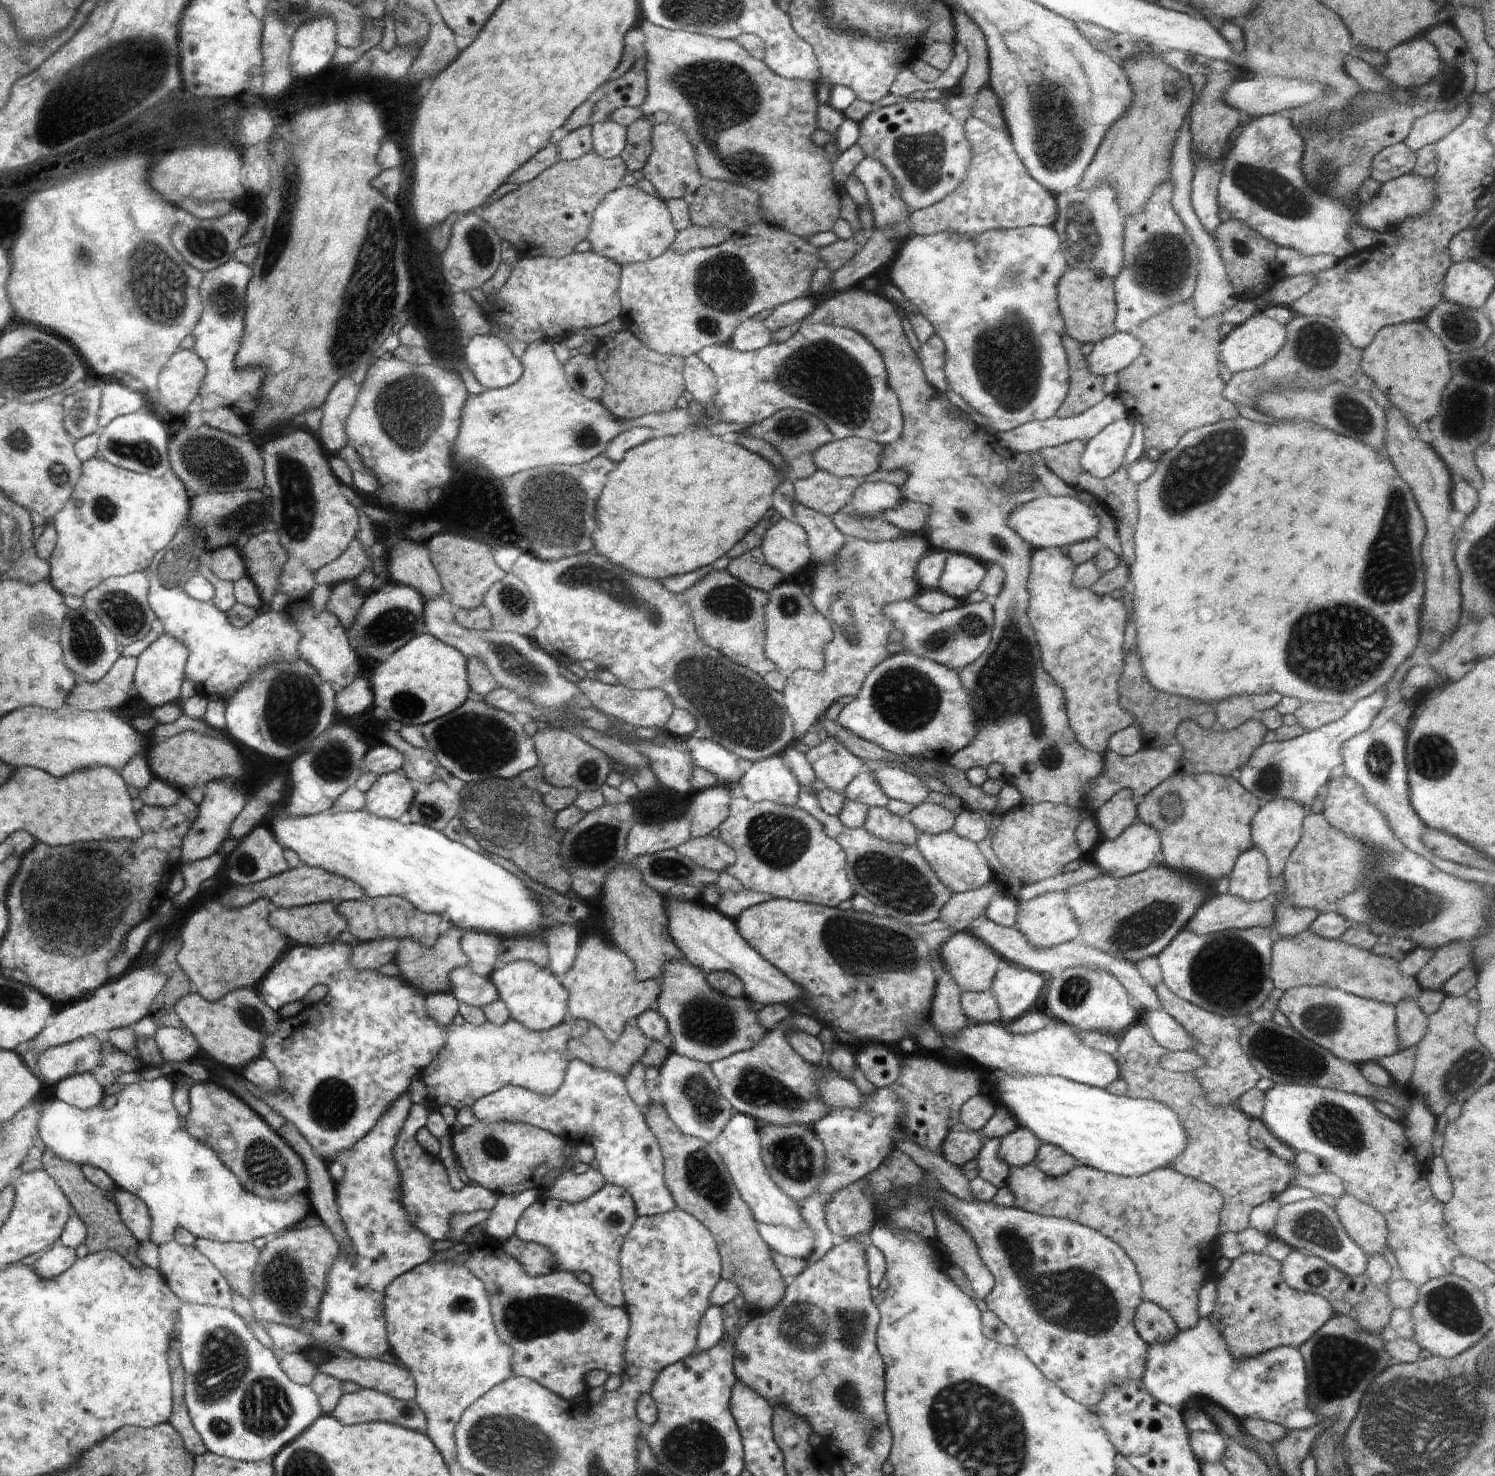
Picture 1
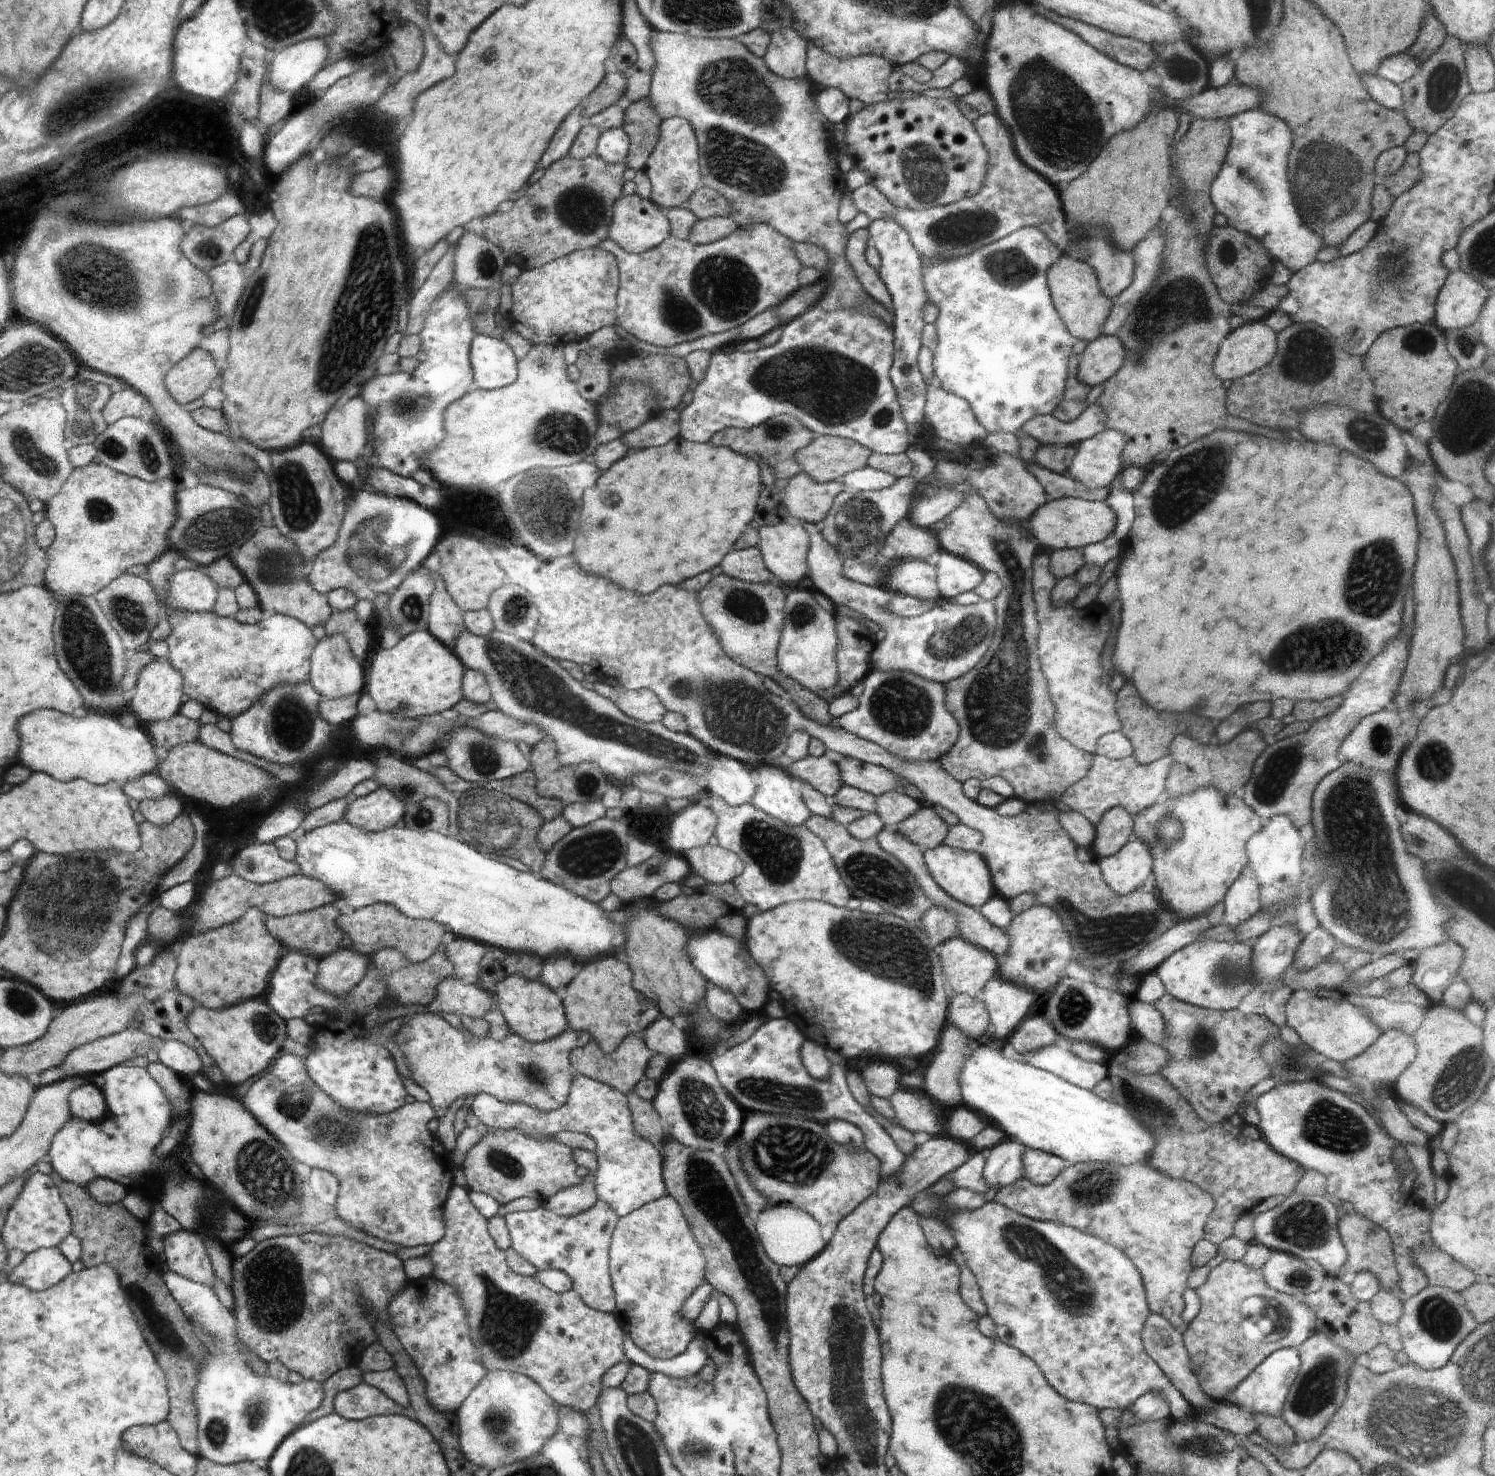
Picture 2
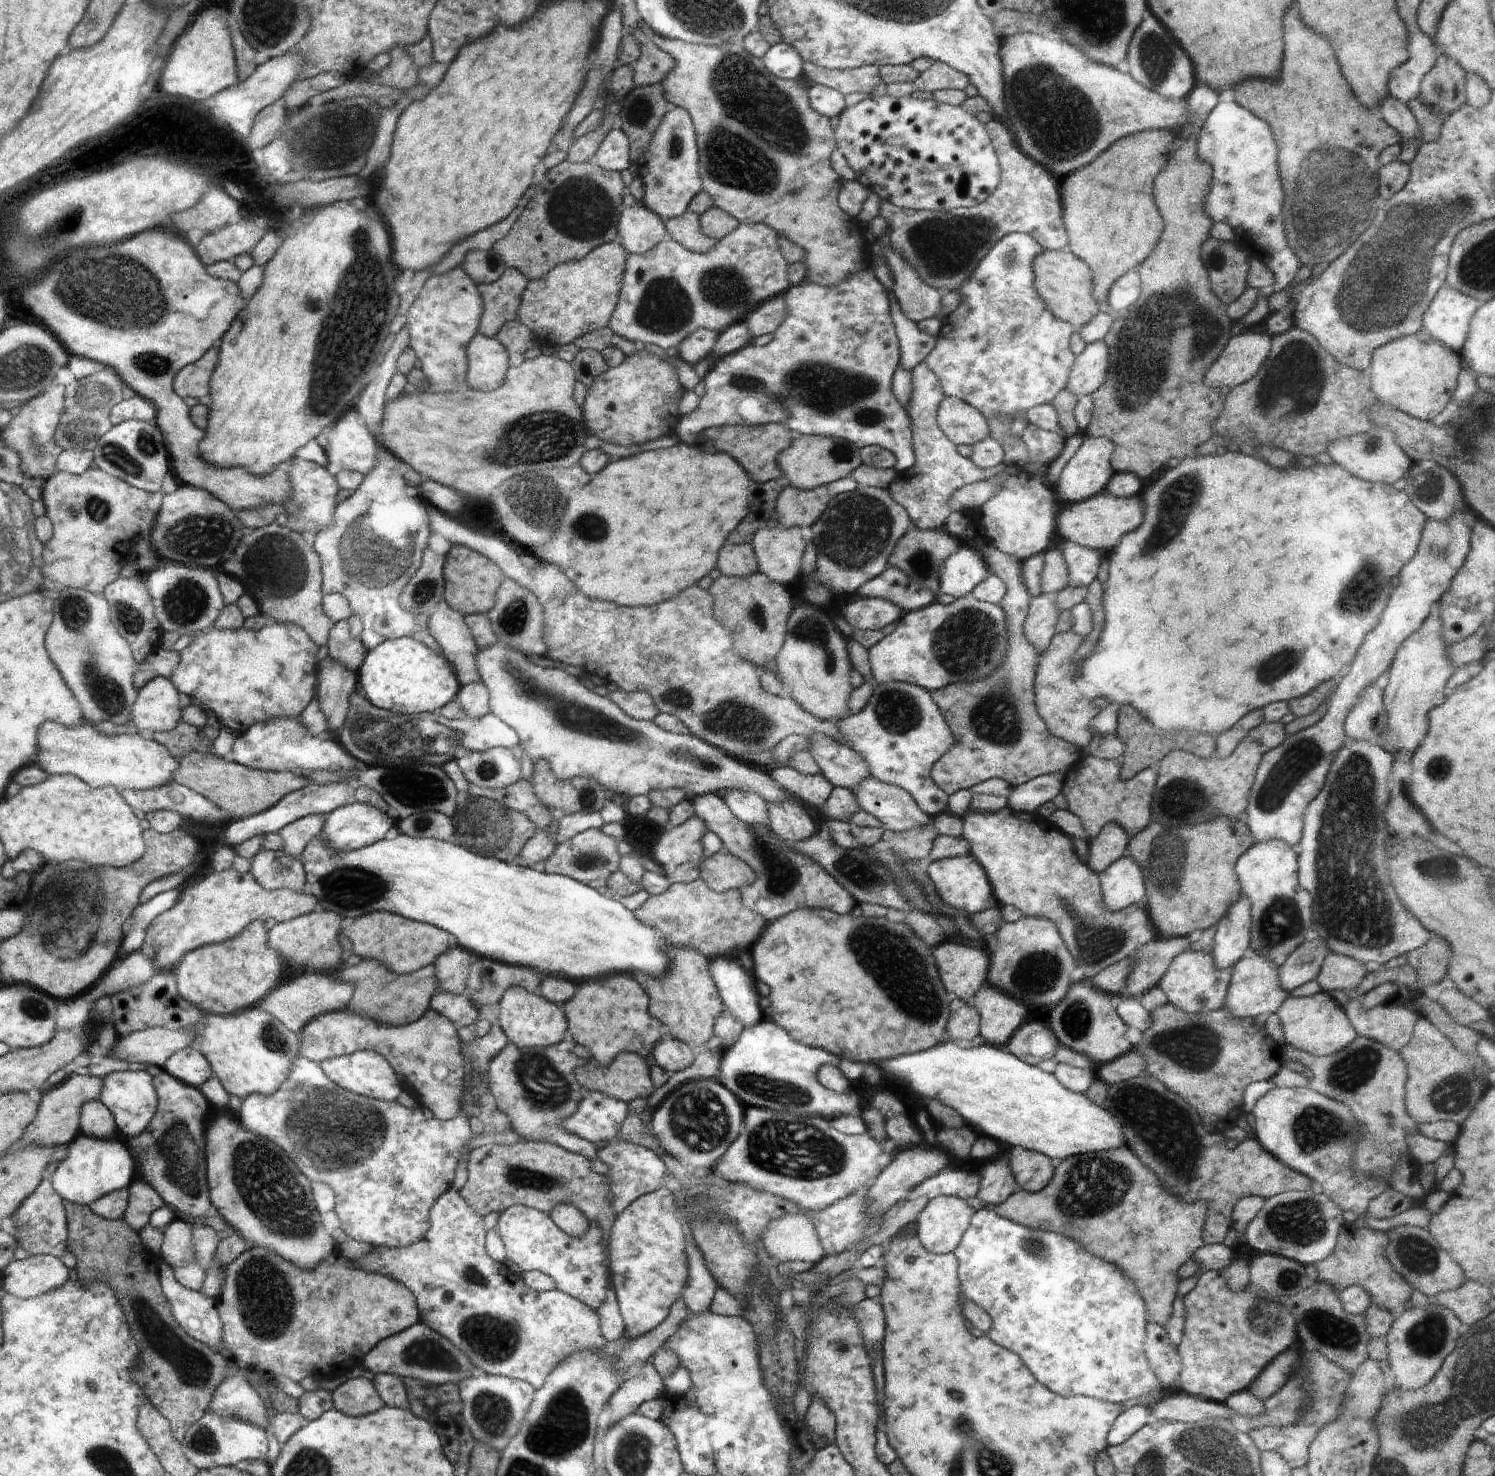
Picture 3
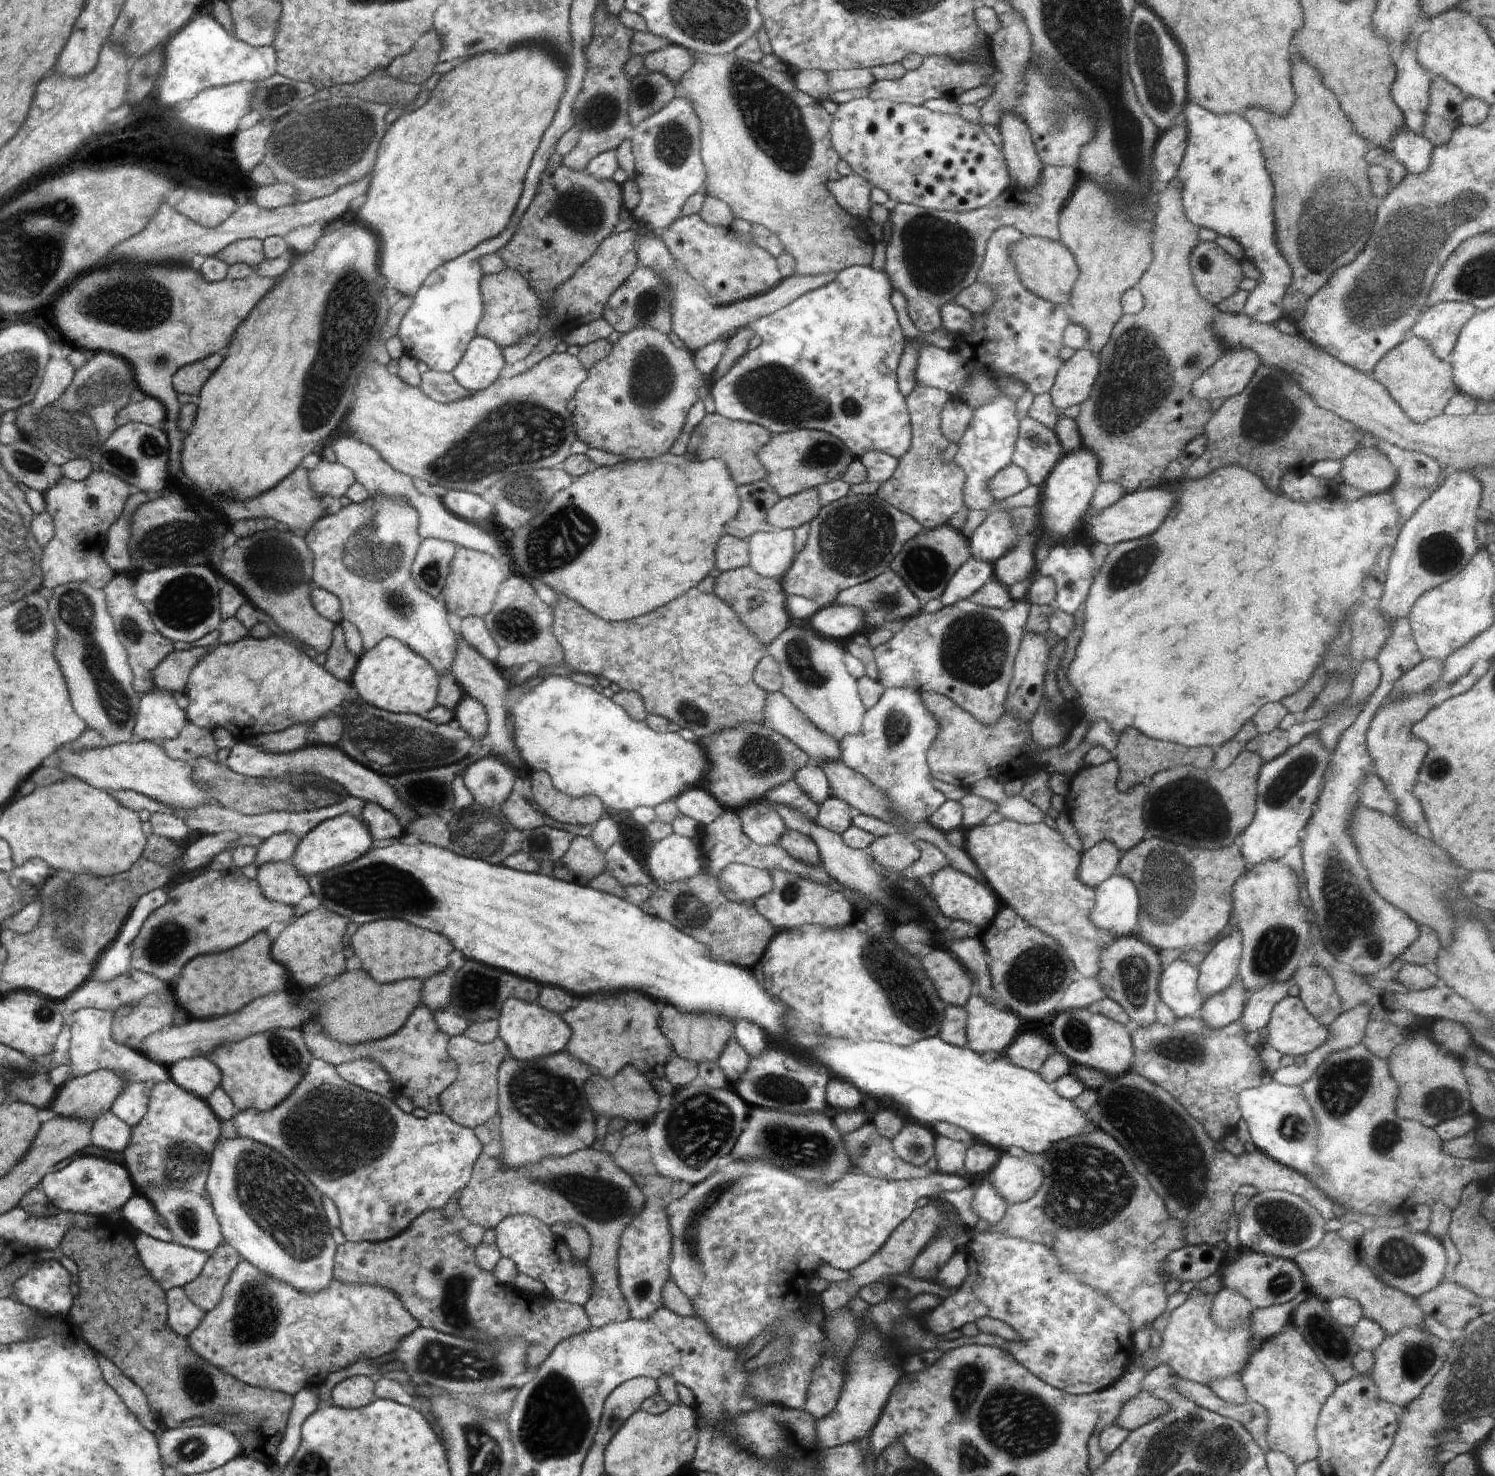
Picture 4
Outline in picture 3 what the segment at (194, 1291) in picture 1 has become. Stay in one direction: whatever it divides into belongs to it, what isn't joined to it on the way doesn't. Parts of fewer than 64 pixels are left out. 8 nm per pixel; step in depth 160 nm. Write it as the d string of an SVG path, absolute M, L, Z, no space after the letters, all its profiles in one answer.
M181 1217L172 1221L163 1230L160 1254L171 1267L185 1267L197 1262L193 1226Z

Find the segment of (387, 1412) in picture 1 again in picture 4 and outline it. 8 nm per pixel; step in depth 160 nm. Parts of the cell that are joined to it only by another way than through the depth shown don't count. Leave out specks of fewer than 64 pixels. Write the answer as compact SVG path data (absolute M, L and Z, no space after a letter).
M363 1375L346 1378L332 1390L334 1405L346 1409L356 1409L370 1405L376 1396L376 1381Z

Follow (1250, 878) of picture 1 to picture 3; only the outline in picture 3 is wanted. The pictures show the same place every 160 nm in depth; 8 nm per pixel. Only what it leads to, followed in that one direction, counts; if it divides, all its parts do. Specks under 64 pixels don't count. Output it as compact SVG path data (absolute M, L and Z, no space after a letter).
M1241 894L1216 923L1216 933L1210 948L1219 969L1234 966L1247 952L1251 933L1251 904Z

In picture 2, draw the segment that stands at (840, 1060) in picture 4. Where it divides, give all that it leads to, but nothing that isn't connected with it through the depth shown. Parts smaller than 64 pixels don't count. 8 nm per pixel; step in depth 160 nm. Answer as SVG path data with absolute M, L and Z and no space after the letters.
M990 1046L976 1048L974 1060L968 1055L968 1060L960 1071L959 1081L962 1103L982 1118L986 1118L988 1123L1002 1129L1007 1138L1020 1141L1025 1148L1059 1156L1072 1165L1074 1162L1086 1160L1114 1162L1120 1166L1142 1164L1156 1146L1154 1132L1146 1130L1142 1122L1138 1122L1124 1106L1116 1104L1116 1101L1100 1100L1092 1089L1073 1085L1055 1074L1033 1067L1030 1063L1007 1060L1000 1050L992 1050Z

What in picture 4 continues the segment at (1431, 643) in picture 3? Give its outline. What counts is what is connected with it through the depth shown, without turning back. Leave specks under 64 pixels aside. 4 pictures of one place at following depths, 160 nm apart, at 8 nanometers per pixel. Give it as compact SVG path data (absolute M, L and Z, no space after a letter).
M1426 691L1424 694L1408 696L1404 700L1390 701L1377 710L1367 729L1367 735L1365 736L1367 749L1371 757L1375 758L1376 774L1384 781L1386 788L1398 802L1400 815L1397 819L1400 824L1414 826L1418 822L1418 818L1422 816L1422 806L1420 806L1418 798L1412 794L1412 786L1416 782L1418 770L1420 770L1420 766L1426 758L1428 748L1420 738L1414 737L1412 728L1416 722L1419 722L1426 717L1426 714L1430 713L1430 710L1437 705L1438 701L1439 697L1435 697Z

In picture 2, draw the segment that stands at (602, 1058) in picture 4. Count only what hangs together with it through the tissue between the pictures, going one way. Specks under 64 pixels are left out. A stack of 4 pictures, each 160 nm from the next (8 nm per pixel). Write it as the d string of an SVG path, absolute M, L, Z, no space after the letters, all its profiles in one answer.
M610 955L590 960L574 982L568 984L566 998L562 1002L566 1004L566 1010L570 1010L570 1028L588 1032L606 1054L618 1049L626 1037L642 1036L643 1030L662 1016L655 1002L646 1000L632 988L630 966Z

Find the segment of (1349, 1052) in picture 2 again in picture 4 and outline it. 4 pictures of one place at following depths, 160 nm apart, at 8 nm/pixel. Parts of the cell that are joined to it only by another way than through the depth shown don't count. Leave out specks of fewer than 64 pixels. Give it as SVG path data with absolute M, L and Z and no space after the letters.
M1299 996L1282 998L1274 1006L1268 1029L1269 1044L1282 1055L1304 1056L1328 1040L1328 1027L1318 1024Z

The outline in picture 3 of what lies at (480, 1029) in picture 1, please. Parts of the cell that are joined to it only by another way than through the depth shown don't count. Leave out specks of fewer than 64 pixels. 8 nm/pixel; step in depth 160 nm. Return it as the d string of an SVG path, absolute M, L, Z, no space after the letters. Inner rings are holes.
M431 1008L424 1013L417 1021L409 1022L405 1025L391 1025L379 1021L376 1017L371 1017L366 1013L358 1013L348 1009L344 1011L334 1011L326 1013L320 1017L313 1018L302 1030L303 1038L300 1052L305 1057L321 1063L324 1059L329 1059L340 1055L349 1055L354 1051L373 1049L382 1054L389 1063L397 1070L398 1074L406 1076L414 1084L412 1094L422 1107L432 1110L436 1118L449 1121L461 1114L461 1098L464 1092L465 1071L463 1067L463 1056L461 1052L461 1039L457 1033L458 1027L448 1018L438 1014ZM560 1042L546 1049L521 1049L509 1043L489 1062L485 1078L486 1092L493 1096L497 1107L511 1122L512 1130L522 1140L549 1141L582 1155L590 1161L597 1160L597 1150L592 1140L575 1135L564 1126L566 1120L578 1110L584 1100L584 1088L574 1076L574 1068L590 1058L588 1048L574 1042Z

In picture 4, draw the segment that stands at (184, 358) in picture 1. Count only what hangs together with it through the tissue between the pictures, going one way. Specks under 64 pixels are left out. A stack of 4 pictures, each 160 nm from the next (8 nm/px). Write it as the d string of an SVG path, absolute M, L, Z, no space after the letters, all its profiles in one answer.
M211 354L204 360L180 368L172 379L174 390L177 394L189 394L198 398L200 388L210 378L210 374L220 366L220 362L222 362L220 354Z

